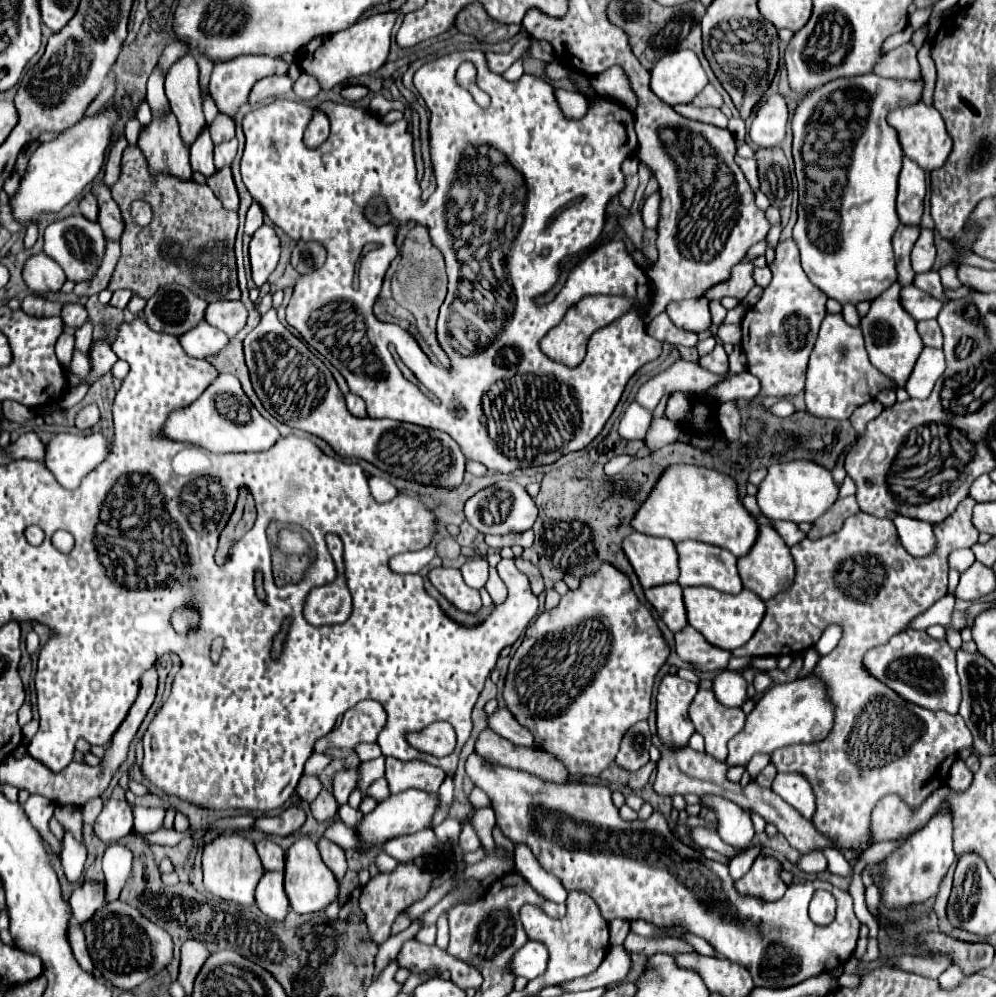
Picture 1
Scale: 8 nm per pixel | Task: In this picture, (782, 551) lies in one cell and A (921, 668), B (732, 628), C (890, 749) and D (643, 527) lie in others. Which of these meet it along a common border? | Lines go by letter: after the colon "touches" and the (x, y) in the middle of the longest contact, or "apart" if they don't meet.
A: apart
B: touches (755, 593)
C: touches (794, 576)
D: touches (752, 545)

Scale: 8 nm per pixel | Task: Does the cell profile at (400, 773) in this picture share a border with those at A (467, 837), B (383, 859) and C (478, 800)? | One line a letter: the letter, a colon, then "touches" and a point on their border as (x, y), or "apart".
A: apart
B: apart
C: apart

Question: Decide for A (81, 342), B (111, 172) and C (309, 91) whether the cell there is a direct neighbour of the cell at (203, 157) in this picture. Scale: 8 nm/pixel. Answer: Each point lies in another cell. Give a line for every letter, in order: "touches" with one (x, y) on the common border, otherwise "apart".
A: apart
B: apart
C: apart

